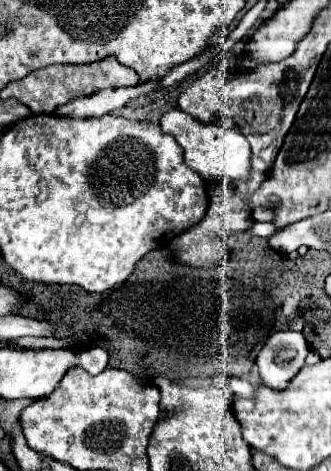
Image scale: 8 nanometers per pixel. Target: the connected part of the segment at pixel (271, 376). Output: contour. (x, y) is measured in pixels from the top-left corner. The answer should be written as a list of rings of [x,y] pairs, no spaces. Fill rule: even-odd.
[[[282,329],[268,337],[264,347],[256,357],[260,369],[260,379],[268,387],[286,387],[288,379],[300,371],[310,347],[302,333],[292,329]]]

